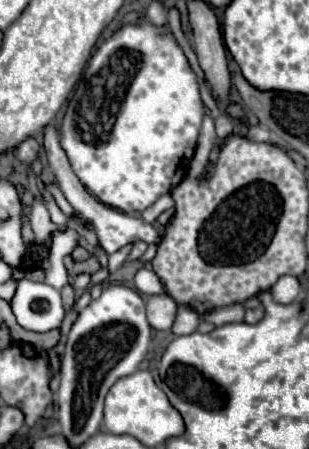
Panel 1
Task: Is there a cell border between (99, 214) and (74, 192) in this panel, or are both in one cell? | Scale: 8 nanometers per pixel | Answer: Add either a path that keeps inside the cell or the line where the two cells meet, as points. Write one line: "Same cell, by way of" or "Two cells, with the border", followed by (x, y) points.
Same cell, by way of (86, 206)

